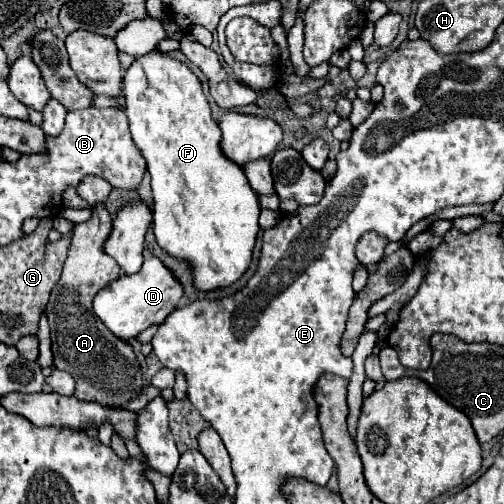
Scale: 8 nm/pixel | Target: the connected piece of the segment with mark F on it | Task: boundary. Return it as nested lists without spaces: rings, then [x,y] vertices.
[[[152,50],[146,56],[138,56],[136,62],[126,70],[124,94],[132,138],[142,150],[148,172],[152,176],[154,236],[158,246],[170,256],[190,264],[192,282],[198,290],[210,292],[216,288],[232,286],[250,266],[252,250],[260,230],[260,202],[242,168],[228,160],[220,148],[222,132],[210,116],[210,106],[202,92],[200,80],[186,64],[158,50]]]

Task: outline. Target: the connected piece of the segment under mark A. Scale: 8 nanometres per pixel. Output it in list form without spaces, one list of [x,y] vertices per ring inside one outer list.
[[[104,204],[92,206],[90,220],[74,224],[72,246],[64,262],[62,278],[50,294],[46,316],[50,322],[54,366],[74,376],[76,396],[80,400],[94,400],[102,406],[118,408],[132,400],[144,382],[132,346],[124,340],[116,340],[116,336],[112,336],[112,332],[108,332],[108,328],[104,328],[104,324],[100,324],[92,312],[92,296],[96,296],[100,288],[108,286],[112,280],[116,280],[116,276],[120,276],[120,266],[116,260],[112,260],[102,250],[110,230],[112,216]]]

